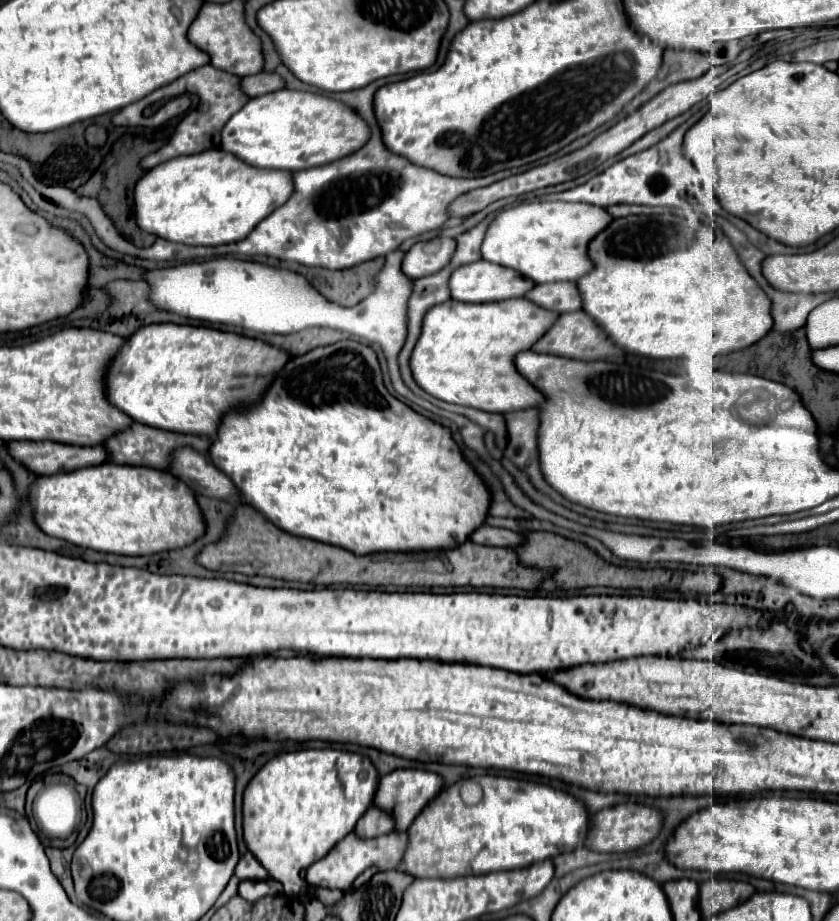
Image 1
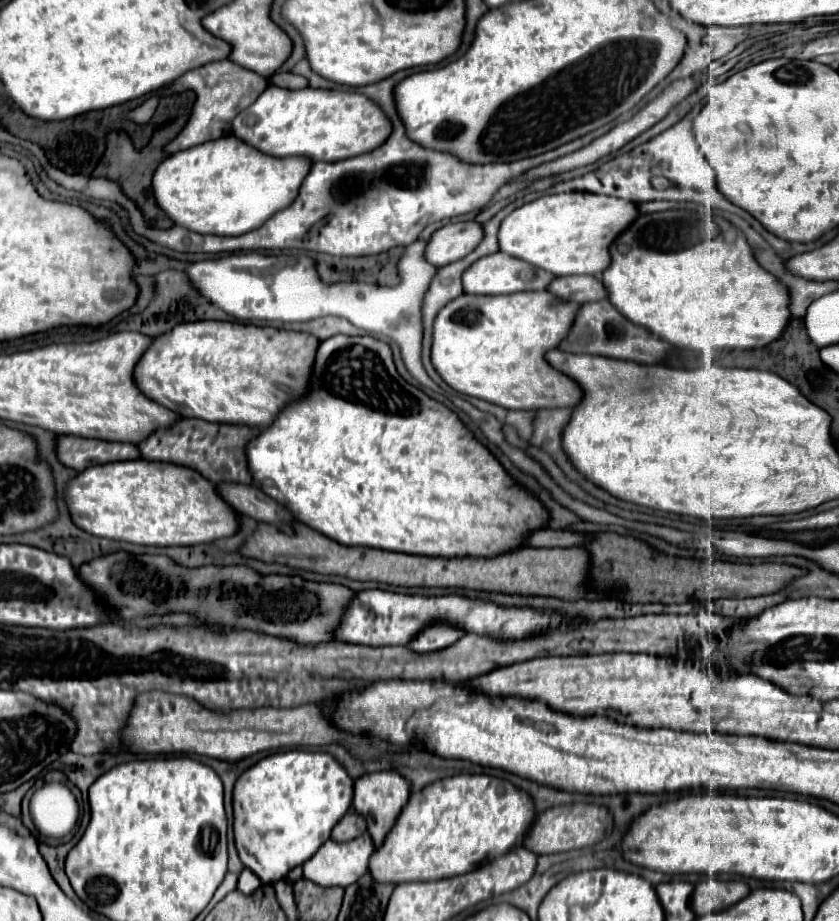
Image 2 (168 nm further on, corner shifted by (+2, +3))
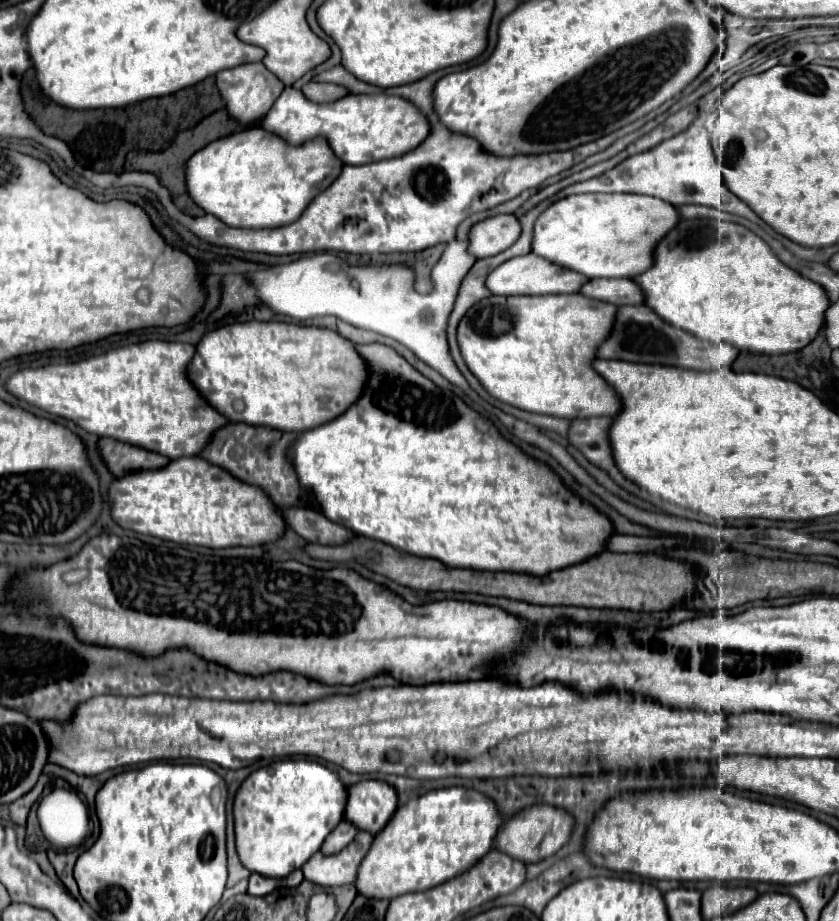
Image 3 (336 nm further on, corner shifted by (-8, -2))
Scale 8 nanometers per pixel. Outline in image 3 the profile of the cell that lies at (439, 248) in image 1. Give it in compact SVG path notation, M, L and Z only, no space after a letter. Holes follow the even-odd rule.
M498 214L486 218L468 232L468 254L478 258L496 256L498 252L510 248L520 236L518 218L512 214Z

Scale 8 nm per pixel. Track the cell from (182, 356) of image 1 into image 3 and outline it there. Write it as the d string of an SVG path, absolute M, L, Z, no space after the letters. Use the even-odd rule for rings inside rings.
M244 322L222 326L204 334L186 366L186 376L206 402L228 420L244 420L244 424L268 426L284 432L304 432L334 420L356 402L366 382L366 366L354 350L354 344L332 330L284 322ZM238 400L244 400L242 414L234 408Z

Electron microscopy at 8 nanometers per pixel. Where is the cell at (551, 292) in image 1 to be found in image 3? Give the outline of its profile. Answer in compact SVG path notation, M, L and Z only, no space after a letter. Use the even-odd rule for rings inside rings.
M596 278L588 280L582 288L580 294L586 298L610 302L614 306L626 306L626 304L642 304L642 294L640 288L636 286L634 280L608 280L608 278Z

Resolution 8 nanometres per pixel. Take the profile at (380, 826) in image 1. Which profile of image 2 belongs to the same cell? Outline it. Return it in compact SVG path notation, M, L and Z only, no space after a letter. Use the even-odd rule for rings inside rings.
M350 809L338 823L336 827L332 829L330 833L330 839L334 841L350 841L358 835L362 835L362 831L366 831L366 821L362 819L362 815L358 815L354 809Z

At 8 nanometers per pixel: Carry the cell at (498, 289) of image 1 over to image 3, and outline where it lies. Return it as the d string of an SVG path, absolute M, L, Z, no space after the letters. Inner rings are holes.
M526 254L526 256L516 256L510 258L508 262L500 264L496 270L490 272L486 278L486 288L492 294L498 296L510 296L510 294L572 294L578 292L580 286L586 282L586 276L580 276L576 272L568 272L566 268L556 268L556 264L548 264L548 260L536 256L536 254Z

